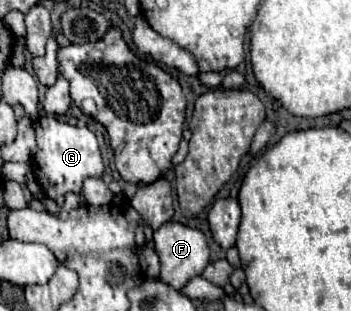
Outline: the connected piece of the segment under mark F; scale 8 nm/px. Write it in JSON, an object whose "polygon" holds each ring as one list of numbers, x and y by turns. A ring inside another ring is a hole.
{"polygon":[[167,221,153,233,153,247,161,259,161,281,181,289,191,277,201,275,209,263,209,245,199,229,191,229,177,221]]}

